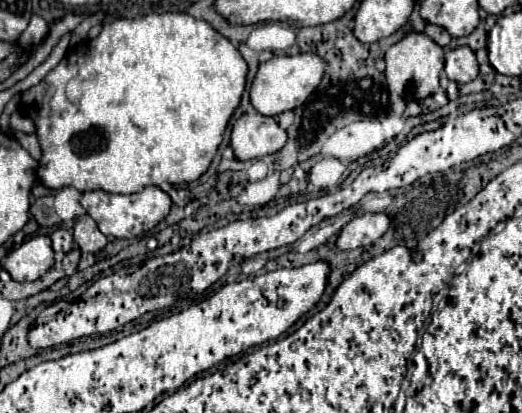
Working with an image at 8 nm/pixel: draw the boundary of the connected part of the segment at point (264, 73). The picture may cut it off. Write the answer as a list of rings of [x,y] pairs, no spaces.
[[[316,53],[274,55],[270,61],[258,67],[258,73],[250,89],[250,101],[258,113],[276,117],[284,111],[300,107],[310,97],[310,93],[320,85],[322,75],[324,75],[324,59]]]

